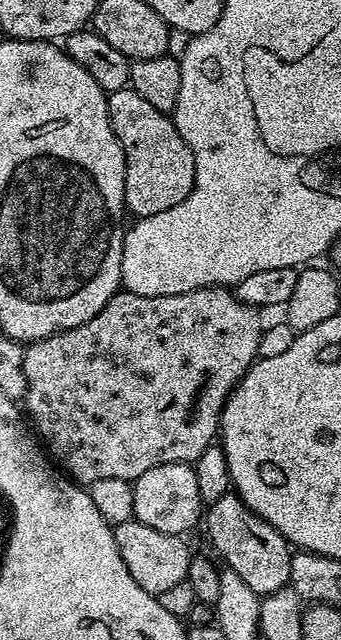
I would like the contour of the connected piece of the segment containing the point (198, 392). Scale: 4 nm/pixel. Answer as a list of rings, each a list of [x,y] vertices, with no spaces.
[[[209,285],[190,293],[174,293],[173,295],[139,295],[133,291],[121,289],[116,292],[114,297],[110,297],[110,301],[106,301],[102,313],[90,317],[90,321],[86,321],[86,325],[59,331],[24,347],[24,368],[28,382],[27,418],[30,420],[35,434],[42,440],[47,454],[75,482],[81,485],[103,481],[105,477],[122,477],[134,481],[138,477],[142,477],[142,473],[146,473],[146,469],[154,469],[158,465],[170,465],[171,463],[194,465],[198,461],[198,457],[202,457],[202,453],[208,447],[213,446],[214,440],[217,438],[220,414],[224,412],[224,402],[232,394],[241,377],[252,368],[252,364],[258,358],[258,341],[262,330],[260,315],[261,312],[257,308],[251,307],[249,303],[243,303],[224,285]]]

